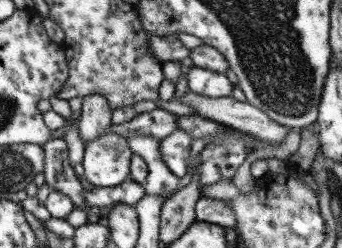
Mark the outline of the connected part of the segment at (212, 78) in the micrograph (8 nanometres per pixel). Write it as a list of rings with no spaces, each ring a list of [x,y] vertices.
[[[190,65],[186,78],[187,87],[193,94],[208,98],[230,97],[232,94],[233,86],[224,74]]]

